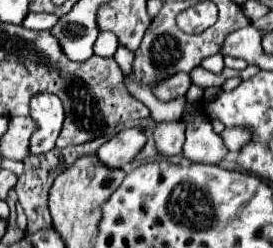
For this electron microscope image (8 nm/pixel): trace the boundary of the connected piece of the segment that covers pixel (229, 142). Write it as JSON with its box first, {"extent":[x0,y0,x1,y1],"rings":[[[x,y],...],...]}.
{"extent":[221,128,251,156],"rings":[[[227,128],[221,136],[233,156],[239,152],[239,148],[243,148],[243,144],[247,144],[251,140],[251,132],[247,132],[245,128]]]}

